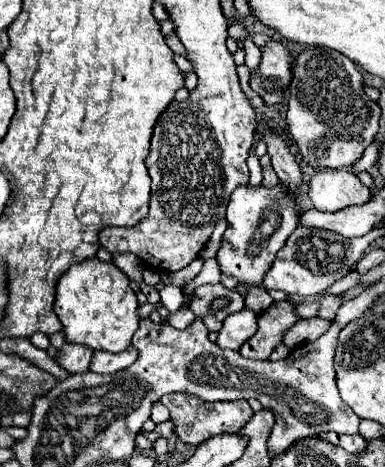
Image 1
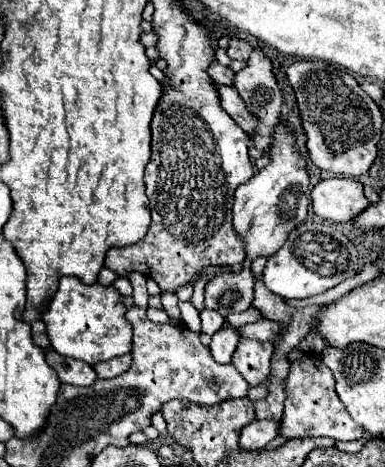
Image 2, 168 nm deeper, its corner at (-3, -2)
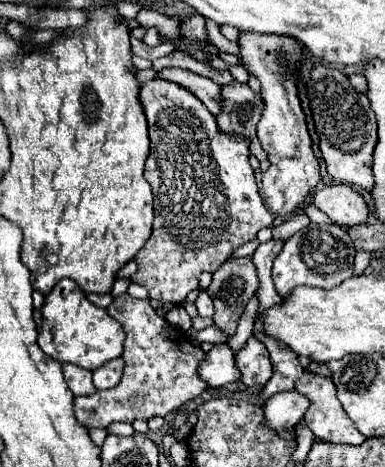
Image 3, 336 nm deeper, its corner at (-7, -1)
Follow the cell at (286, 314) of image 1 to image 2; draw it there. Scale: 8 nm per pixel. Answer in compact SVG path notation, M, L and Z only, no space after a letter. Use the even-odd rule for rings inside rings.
M243 339L233 355L233 365L239 373L247 379L247 383L259 385L271 373L271 357L273 357L273 343L259 341L259 339Z

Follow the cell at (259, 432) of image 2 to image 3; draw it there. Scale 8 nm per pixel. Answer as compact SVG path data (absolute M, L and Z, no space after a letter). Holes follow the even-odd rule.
M287 390L271 396L265 404L267 426L273 430L291 430L307 412L309 398L299 394L297 390Z

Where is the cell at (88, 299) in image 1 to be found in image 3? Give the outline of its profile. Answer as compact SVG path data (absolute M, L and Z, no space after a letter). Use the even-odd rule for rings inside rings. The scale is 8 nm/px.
M63 278L47 296L41 308L43 324L39 330L39 348L57 362L71 362L85 370L97 370L105 362L119 358L125 334L119 322L107 316L105 308L93 306L71 278Z

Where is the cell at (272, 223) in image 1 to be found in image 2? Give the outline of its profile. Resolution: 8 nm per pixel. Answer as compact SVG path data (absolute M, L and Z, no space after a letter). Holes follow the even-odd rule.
M277 125L271 135L269 157L271 165L257 171L247 183L237 187L235 205L233 205L233 229L245 243L247 259L255 261L257 257L271 257L283 243L293 227L307 219L309 207L309 175L305 171L305 161L293 147L295 137L285 127Z

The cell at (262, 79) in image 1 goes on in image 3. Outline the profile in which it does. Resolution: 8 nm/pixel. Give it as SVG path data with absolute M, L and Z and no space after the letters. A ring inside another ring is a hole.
M231 82L221 86L221 112L215 116L217 128L231 136L249 138L249 152L261 162L267 158L263 148L259 146L255 128L263 112L263 100L255 94L247 84Z

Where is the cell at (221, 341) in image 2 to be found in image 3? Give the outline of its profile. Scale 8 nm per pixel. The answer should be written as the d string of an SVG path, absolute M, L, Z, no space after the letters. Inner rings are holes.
M215 344L205 354L203 362L199 364L197 374L211 388L221 388L221 386L225 386L229 382L237 382L237 378L241 376L237 366L235 366L233 352L231 352L231 348L227 344Z

